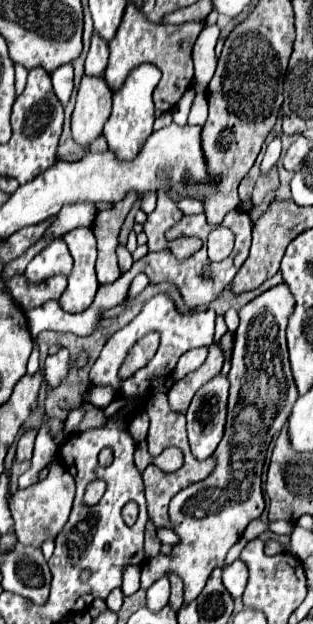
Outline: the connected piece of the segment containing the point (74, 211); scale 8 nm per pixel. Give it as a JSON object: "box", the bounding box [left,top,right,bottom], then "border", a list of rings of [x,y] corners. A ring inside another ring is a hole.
{"box":[44,202,96,238],"border":[[[78,202],[78,204],[70,204],[64,206],[56,220],[50,224],[50,228],[44,232],[44,236],[52,236],[58,238],[62,234],[66,234],[68,230],[76,228],[76,226],[90,226],[92,224],[92,216],[96,216],[96,206],[88,204],[88,202]]]}

